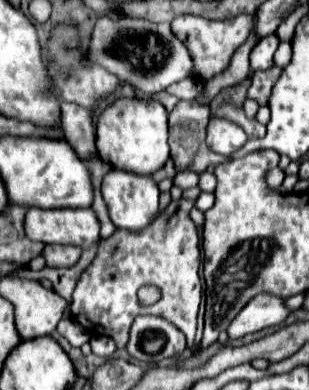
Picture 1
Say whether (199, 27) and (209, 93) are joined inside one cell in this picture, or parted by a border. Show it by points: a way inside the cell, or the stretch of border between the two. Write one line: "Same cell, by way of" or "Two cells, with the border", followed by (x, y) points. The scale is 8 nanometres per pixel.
Two cells, with the border (205, 83), (229, 66), (235, 51), (246, 42), (248, 36), (252, 33)

